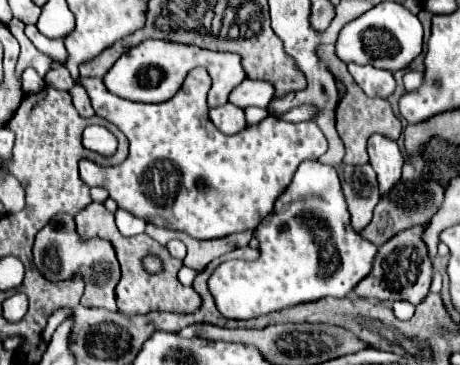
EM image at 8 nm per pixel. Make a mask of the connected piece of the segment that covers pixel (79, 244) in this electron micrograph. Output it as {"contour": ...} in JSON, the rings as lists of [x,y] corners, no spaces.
{"contour":[[[69,215],[69,223],[57,223],[57,229],[41,229],[33,247],[33,261],[37,269],[49,281],[69,279],[73,273],[81,273],[85,281],[85,293],[81,297],[81,305],[87,307],[105,307],[109,311],[118,311],[115,307],[115,285],[119,283],[119,263],[115,257],[115,249],[107,239],[83,239],[75,229],[75,219]]]}

